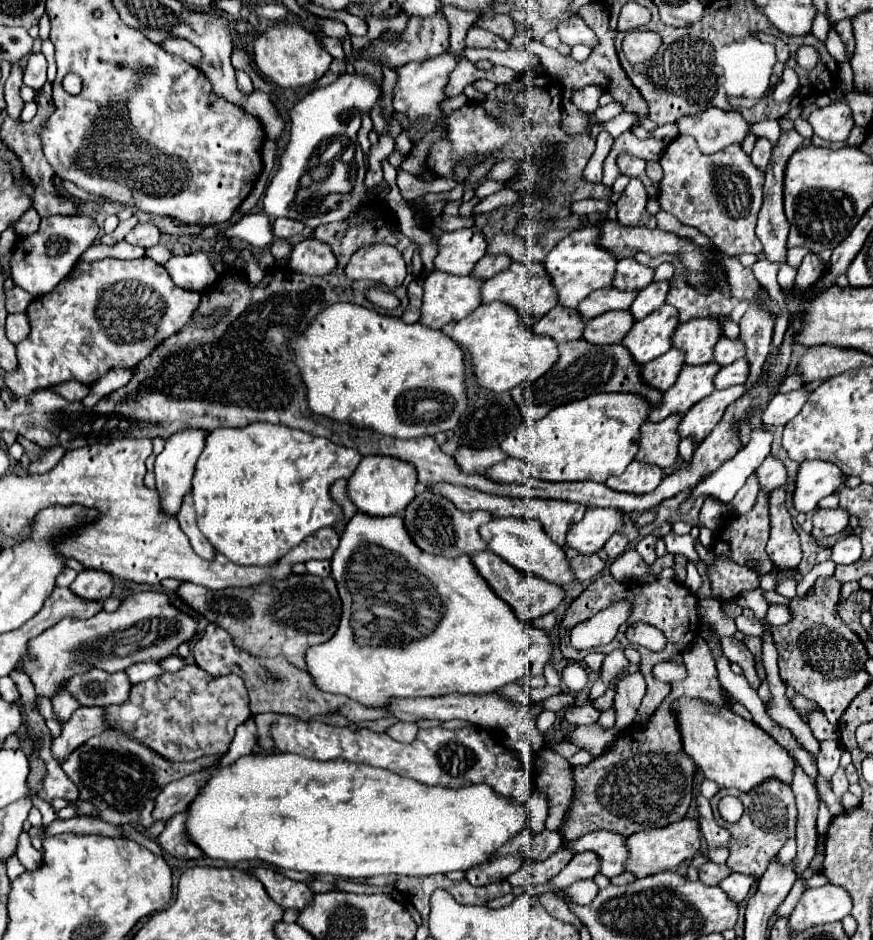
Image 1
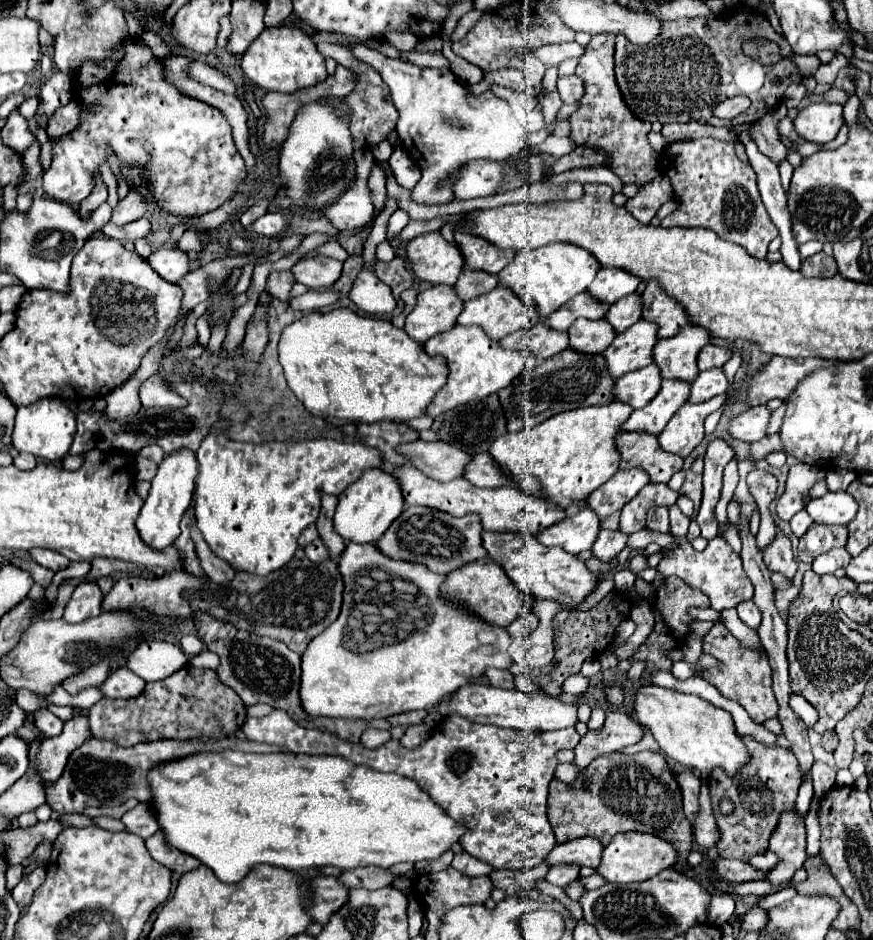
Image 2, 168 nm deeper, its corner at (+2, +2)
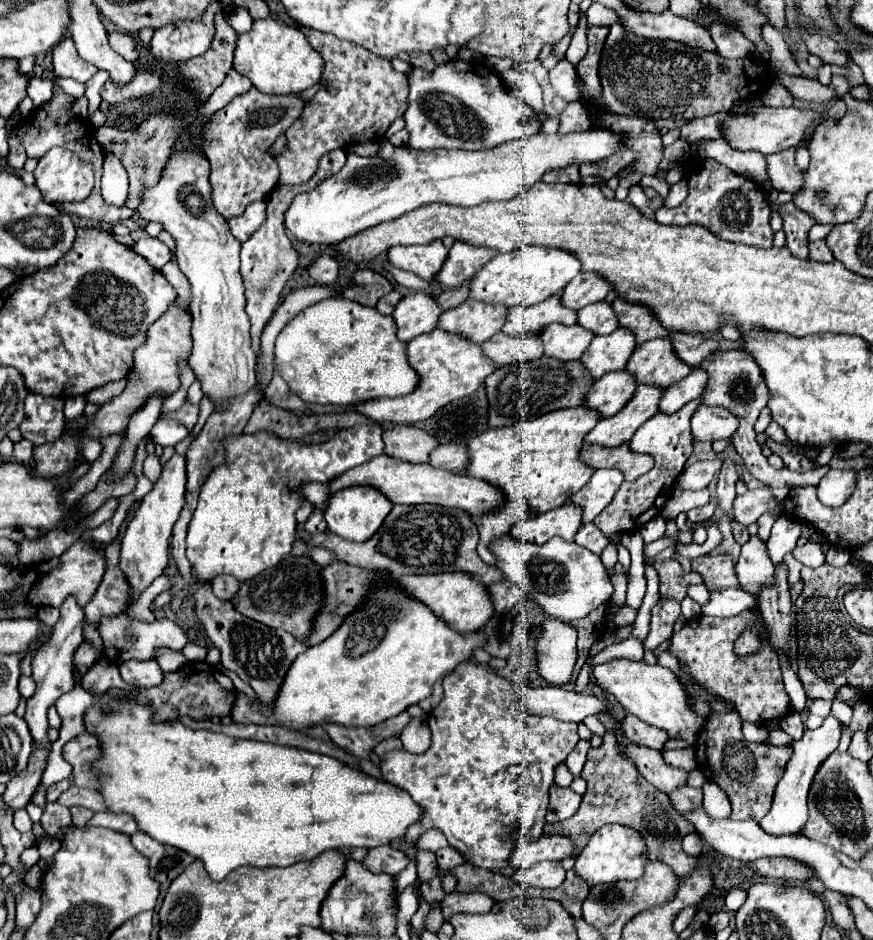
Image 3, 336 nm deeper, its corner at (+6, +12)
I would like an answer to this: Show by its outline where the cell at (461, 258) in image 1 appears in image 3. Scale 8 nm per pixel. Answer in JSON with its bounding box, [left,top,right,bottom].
[388,239,448,281]

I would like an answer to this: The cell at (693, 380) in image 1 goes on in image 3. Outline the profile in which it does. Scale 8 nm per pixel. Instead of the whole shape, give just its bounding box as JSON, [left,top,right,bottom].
[586,385,664,447]

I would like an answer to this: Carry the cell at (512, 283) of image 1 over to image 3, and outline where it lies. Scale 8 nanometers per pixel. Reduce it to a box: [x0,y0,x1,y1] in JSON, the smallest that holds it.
[438,299,508,343]

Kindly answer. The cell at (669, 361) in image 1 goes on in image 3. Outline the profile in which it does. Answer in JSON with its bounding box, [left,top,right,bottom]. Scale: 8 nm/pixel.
[586,369,636,417]

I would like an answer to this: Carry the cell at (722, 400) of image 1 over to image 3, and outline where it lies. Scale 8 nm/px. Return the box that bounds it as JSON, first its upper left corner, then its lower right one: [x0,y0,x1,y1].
[594,399,700,535]

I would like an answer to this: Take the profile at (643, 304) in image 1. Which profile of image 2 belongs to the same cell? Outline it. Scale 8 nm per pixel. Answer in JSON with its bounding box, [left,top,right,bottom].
[604,293,640,333]

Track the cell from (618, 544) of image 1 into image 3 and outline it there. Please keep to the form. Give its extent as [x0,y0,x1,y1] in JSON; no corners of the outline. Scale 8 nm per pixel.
[574,523,610,555]

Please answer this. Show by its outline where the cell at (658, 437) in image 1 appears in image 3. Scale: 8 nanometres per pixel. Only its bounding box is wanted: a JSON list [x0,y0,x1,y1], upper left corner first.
[582,443,652,481]

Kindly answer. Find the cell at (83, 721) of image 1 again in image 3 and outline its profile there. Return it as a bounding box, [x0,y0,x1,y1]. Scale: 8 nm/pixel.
[2,747,50,809]

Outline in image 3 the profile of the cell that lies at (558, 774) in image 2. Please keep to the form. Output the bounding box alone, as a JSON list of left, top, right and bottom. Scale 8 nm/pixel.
[548,783,582,823]

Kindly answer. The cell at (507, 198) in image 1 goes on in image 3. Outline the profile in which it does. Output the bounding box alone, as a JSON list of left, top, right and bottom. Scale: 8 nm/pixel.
[628,185,646,211]

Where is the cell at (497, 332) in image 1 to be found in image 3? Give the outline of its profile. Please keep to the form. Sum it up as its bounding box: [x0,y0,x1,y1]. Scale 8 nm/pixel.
[356,329,498,425]

